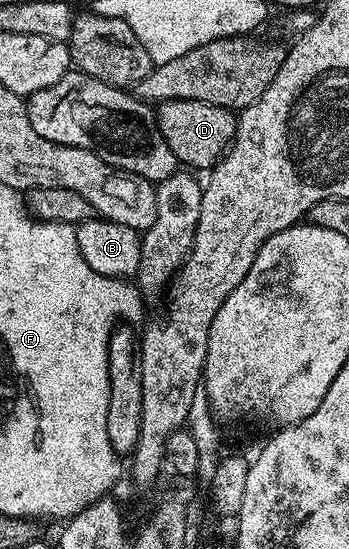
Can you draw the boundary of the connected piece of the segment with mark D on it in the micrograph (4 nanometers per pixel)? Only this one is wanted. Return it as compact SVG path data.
M164 100L155 108L155 121L165 142L169 142L169 150L173 150L180 165L191 170L210 170L223 159L235 141L236 119L236 113L230 108L196 100Z

